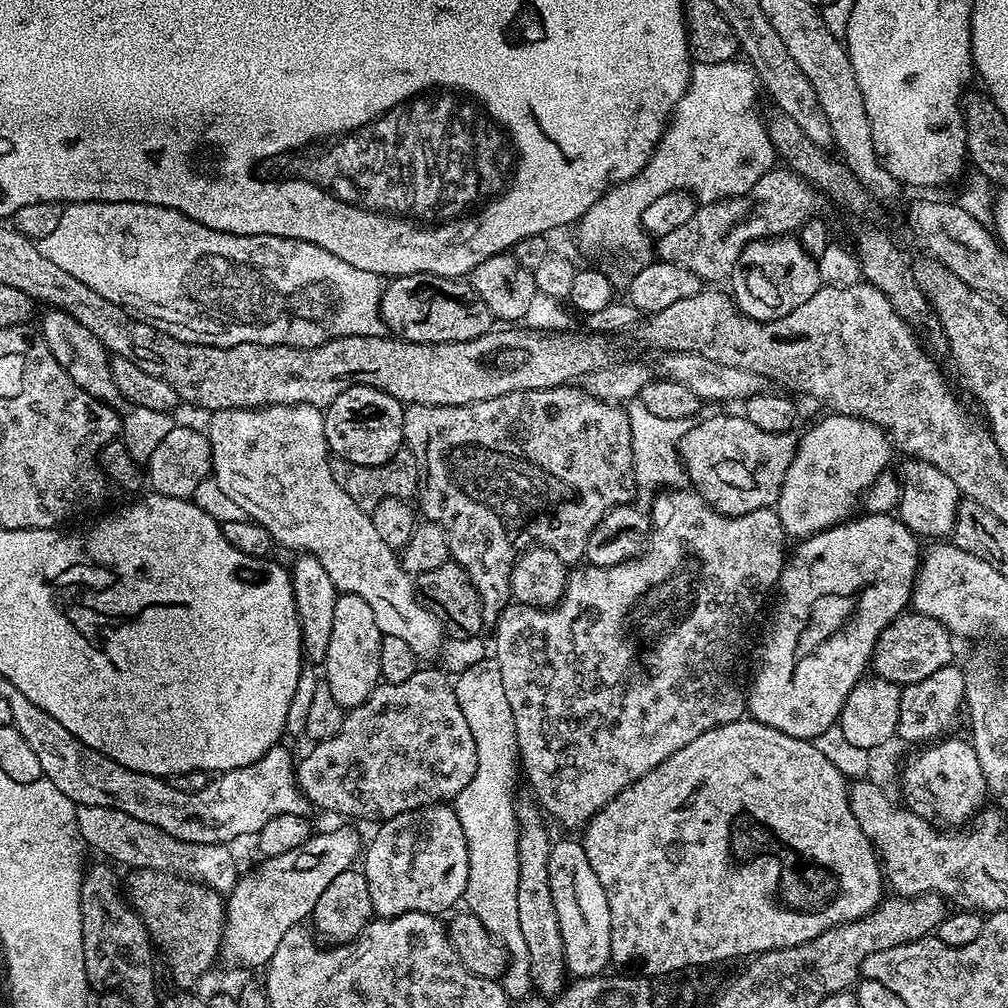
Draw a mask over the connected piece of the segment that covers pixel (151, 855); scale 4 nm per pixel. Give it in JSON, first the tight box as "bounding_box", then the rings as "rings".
{"bounding_box":[76,806,238,894],"rings":[[[79,806],[76,810],[78,830],[85,845],[96,852],[101,852],[113,865],[125,864],[125,869],[139,870],[149,868],[159,872],[173,872],[195,884],[204,884],[207,888],[221,894],[231,892],[236,885],[238,871],[236,860],[232,857],[233,849],[226,844],[199,844],[182,842],[150,822],[141,822],[139,818],[130,818],[122,810],[110,810],[106,806]]]}

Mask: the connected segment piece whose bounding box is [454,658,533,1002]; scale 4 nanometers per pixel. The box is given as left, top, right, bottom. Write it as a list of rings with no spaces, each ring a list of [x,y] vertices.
[[[485,658],[455,677],[454,687],[458,706],[462,706],[462,714],[466,714],[466,723],[470,726],[470,734],[474,734],[474,746],[478,754],[478,766],[474,770],[474,778],[466,785],[466,790],[458,794],[454,807],[458,814],[458,822],[462,822],[462,834],[466,834],[466,846],[470,858],[468,881],[464,891],[463,903],[467,911],[473,912],[486,926],[486,930],[502,945],[510,963],[502,977],[504,993],[509,1000],[520,1002],[533,991],[528,965],[526,938],[522,938],[522,926],[518,922],[518,838],[520,822],[518,819],[518,795],[516,796],[516,772],[518,776],[518,753],[516,751],[516,731],[514,730],[514,714],[510,710],[510,702],[506,702],[506,690],[502,686],[502,670],[495,659]]]

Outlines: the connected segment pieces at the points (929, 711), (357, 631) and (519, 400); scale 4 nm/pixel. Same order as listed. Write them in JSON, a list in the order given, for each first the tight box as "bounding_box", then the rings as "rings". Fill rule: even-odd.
[{"bounding_box":[896,663,964,746],"rings":[[[951,663],[922,682],[903,685],[896,736],[908,744],[920,744],[916,746],[939,741],[945,734],[951,733],[948,731],[955,726],[959,716],[961,719],[964,707],[964,669]]]},{"bounding_box":[322,594,382,710],"rings":[[[354,594],[337,595],[334,602],[334,630],[330,630],[330,650],[326,650],[326,658],[322,662],[322,676],[340,708],[349,710],[358,707],[370,698],[377,684],[381,683],[378,650],[382,650],[382,636],[378,622],[374,622],[374,610],[370,610],[370,602],[362,602],[362,598]]]},{"bounding_box":[410,386,637,618],"rings":[[[561,386],[559,388],[537,388],[535,392],[511,392],[510,394],[502,394],[498,398],[486,398],[482,402],[474,402],[473,404],[463,404],[462,406],[434,406],[433,408],[427,408],[425,404],[413,404],[411,405],[410,412],[416,415],[416,432],[422,439],[428,440],[428,445],[424,448],[424,456],[422,452],[422,487],[418,492],[419,511],[422,513],[423,519],[433,520],[438,526],[442,526],[442,530],[448,536],[448,554],[449,557],[458,566],[462,566],[462,570],[466,570],[466,574],[470,578],[470,582],[474,582],[474,590],[478,590],[480,595],[480,601],[484,607],[484,615],[488,618],[495,618],[508,607],[512,600],[512,590],[510,588],[510,578],[512,574],[512,567],[516,561],[517,556],[521,552],[528,551],[533,546],[539,546],[542,548],[549,548],[554,550],[562,558],[562,562],[569,566],[576,566],[584,560],[584,551],[586,550],[586,542],[590,538],[590,534],[594,530],[594,526],[598,526],[598,522],[602,522],[602,518],[608,513],[611,508],[616,508],[620,504],[632,504],[637,499],[636,482],[634,474],[634,450],[631,449],[631,432],[624,432],[622,438],[606,438],[606,430],[598,430],[598,418],[592,418],[594,412],[600,412],[600,406],[596,406],[592,402],[591,398],[586,398],[586,391],[580,386]]]}]

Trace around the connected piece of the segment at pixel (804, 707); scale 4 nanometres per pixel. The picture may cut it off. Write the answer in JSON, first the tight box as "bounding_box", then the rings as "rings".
{"bounding_box":[746,514,922,741],"rings":[[[860,514],[855,518],[849,518],[843,523],[836,524],[832,528],[824,529],[801,539],[795,545],[797,548],[793,552],[791,549],[784,568],[780,572],[778,585],[778,592],[781,592],[780,605],[776,608],[776,617],[772,620],[772,629],[769,630],[768,637],[764,640],[764,649],[760,652],[760,669],[756,672],[756,692],[749,691],[746,696],[746,708],[751,719],[762,722],[766,726],[774,726],[774,730],[782,730],[782,734],[790,734],[794,738],[802,738],[803,740],[815,741],[816,736],[822,735],[823,732],[828,732],[831,728],[833,731],[850,690],[865,675],[866,669],[869,667],[878,638],[899,616],[905,615],[906,609],[909,607],[912,598],[912,586],[916,582],[916,573],[922,559],[920,544],[921,541],[918,537],[895,515]]]}

